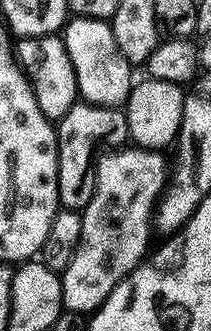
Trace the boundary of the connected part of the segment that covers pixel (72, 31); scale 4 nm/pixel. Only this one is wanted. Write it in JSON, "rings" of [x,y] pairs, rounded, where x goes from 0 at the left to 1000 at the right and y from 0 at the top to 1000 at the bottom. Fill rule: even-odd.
{"rings":[[[370,48],[308,76],[303,130],[351,196],[384,299],[412,314],[474,314],[488,326],[592,317],[626,263],[626,196],[550,139],[536,82],[460,48]]]}

